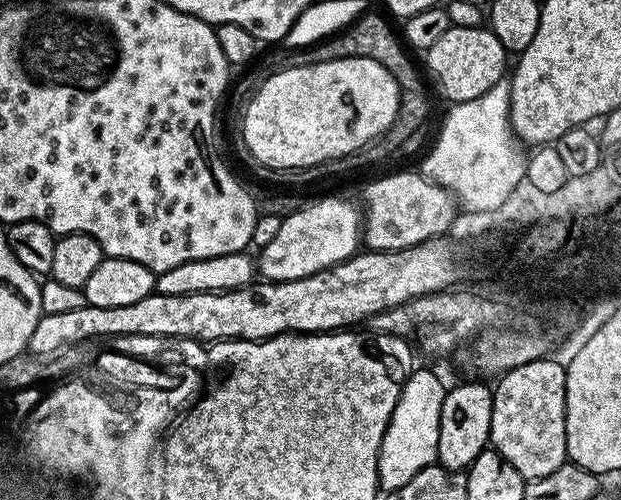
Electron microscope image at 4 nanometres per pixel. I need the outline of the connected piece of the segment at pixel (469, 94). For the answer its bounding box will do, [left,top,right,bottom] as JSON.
[424,25,508,103]

